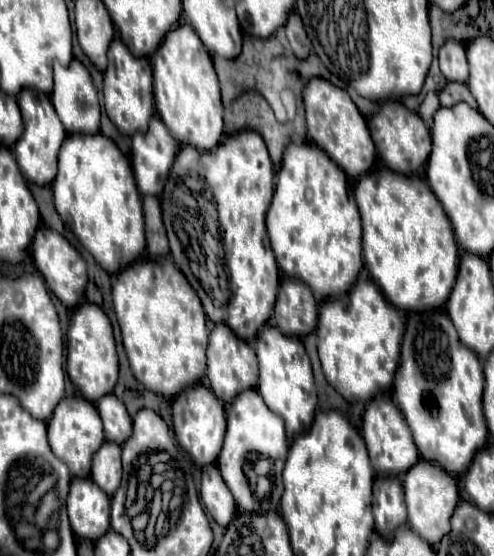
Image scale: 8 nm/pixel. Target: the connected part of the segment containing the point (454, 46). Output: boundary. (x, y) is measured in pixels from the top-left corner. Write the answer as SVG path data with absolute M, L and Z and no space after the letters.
M445 43L445 47L439 49L439 67L447 81L467 83L469 69L465 47L461 47L461 43Z

